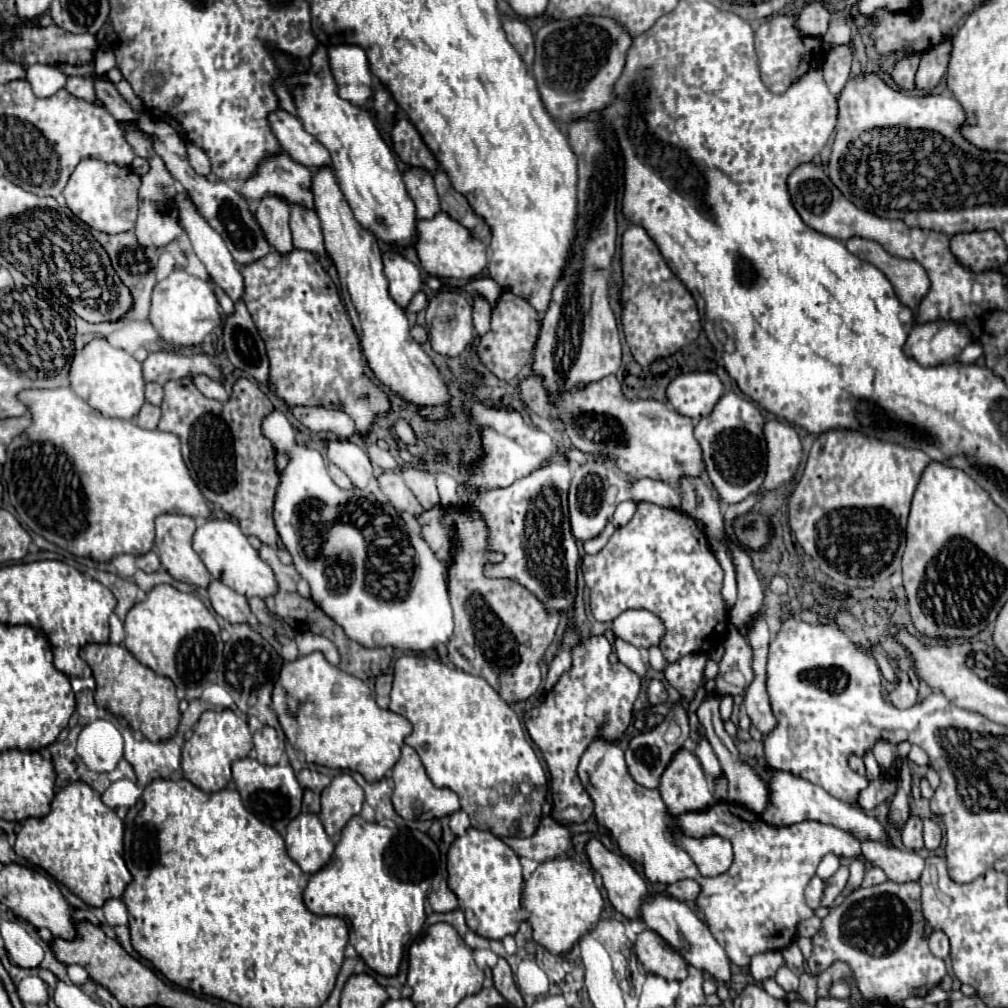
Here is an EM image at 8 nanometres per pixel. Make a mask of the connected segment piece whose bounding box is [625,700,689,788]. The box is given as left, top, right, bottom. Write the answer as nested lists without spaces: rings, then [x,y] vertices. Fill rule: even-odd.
[[[681,700],[677,704],[673,704],[673,708],[669,710],[667,718],[655,726],[653,730],[647,730],[647,732],[641,732],[637,734],[635,738],[631,738],[627,750],[625,750],[625,760],[627,760],[627,768],[629,768],[629,774],[631,778],[645,786],[645,788],[657,788],[659,786],[659,778],[663,774],[663,770],[667,768],[671,756],[683,746],[683,742],[689,738],[689,712],[685,708],[687,704]]]

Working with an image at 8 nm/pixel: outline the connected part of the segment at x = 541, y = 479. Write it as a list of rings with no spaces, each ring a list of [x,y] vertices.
[[[553,454],[547,458],[537,470],[533,470],[529,476],[513,482],[509,488],[497,488],[491,492],[479,492],[477,500],[471,502],[471,512],[477,512],[487,530],[489,530],[489,540],[487,540],[487,550],[489,552],[501,552],[505,558],[501,562],[489,562],[485,564],[485,576],[487,578],[509,578],[527,588],[531,594],[535,594],[549,612],[559,612],[567,616],[567,628],[561,640],[561,650],[559,654],[551,660],[547,678],[545,678],[545,690],[551,690],[559,676],[571,668],[571,650],[581,644],[581,632],[575,622],[575,596],[577,596],[577,568],[579,568],[579,550],[577,542],[571,534],[571,522],[569,522],[569,510],[567,510],[567,492],[571,484],[571,470],[565,454]]]

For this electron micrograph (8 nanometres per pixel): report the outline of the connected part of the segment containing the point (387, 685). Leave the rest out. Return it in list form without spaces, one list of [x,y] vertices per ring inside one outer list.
[[[381,674],[381,676],[377,676],[377,680],[375,680],[375,700],[377,700],[379,708],[383,708],[383,710],[389,708],[391,684],[393,684],[393,676],[391,676],[391,674]]]

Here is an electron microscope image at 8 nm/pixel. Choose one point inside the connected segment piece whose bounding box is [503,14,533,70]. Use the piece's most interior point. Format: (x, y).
(518, 33)

